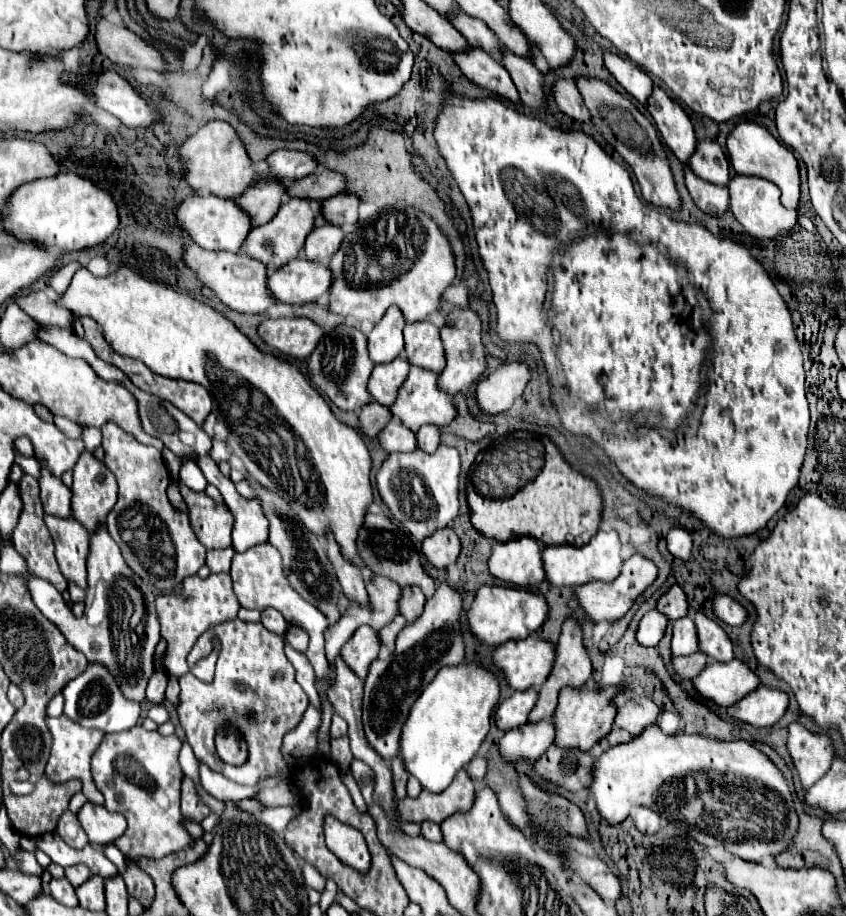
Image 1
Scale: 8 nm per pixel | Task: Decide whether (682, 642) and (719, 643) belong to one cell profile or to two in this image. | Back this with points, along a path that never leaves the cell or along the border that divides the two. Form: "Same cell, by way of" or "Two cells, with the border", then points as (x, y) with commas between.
Two cells, with the border (691, 614), (692, 621), (694, 622), (696, 628), (696, 641), (699, 645), (698, 651)

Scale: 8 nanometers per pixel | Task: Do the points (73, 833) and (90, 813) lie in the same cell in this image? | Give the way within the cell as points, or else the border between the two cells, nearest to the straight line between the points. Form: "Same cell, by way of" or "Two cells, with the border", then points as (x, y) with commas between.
Two cells, with the border (77, 815), (80, 825), (83, 827), (84, 833), (87, 835), (89, 844)

